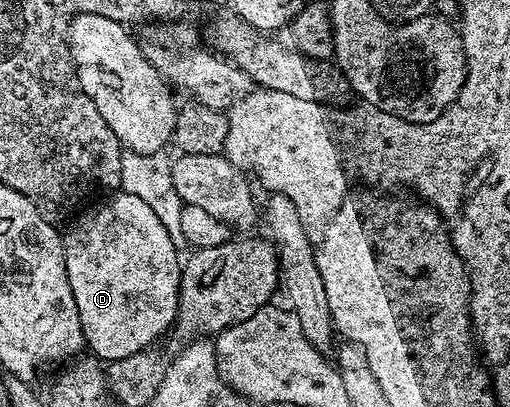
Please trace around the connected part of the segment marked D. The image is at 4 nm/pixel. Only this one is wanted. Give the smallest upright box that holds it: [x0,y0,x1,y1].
[64,191,182,363]

